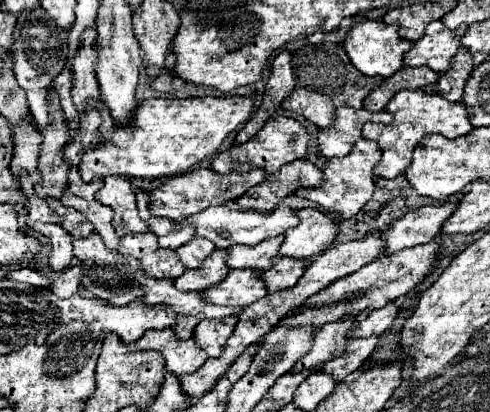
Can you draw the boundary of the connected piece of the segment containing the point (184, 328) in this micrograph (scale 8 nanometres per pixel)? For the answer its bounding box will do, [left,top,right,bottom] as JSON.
[174,316,200,340]

